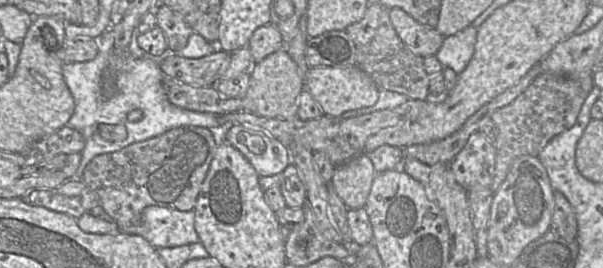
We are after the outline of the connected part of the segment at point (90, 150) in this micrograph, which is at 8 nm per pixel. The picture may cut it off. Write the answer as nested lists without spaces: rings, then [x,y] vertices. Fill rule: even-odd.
[[[109,29],[100,35],[97,38],[99,44],[99,52],[97,56],[85,62],[65,62],[62,67],[63,77],[65,82],[74,98],[75,102],[75,109],[74,112],[69,119],[68,126],[79,131],[85,139],[85,146],[83,150],[80,152],[81,154],[81,161],[79,167],[74,175],[73,179],[81,179],[84,169],[88,165],[88,163],[96,156],[100,154],[107,154],[112,153],[115,151],[119,151],[131,144],[142,142],[165,132],[179,128],[182,126],[200,126],[214,130],[224,130],[228,126],[233,125],[226,125],[223,123],[223,117],[208,113],[208,112],[196,112],[184,108],[180,108],[178,106],[173,105],[170,103],[167,97],[166,89],[165,89],[165,80],[168,78],[161,70],[159,66],[159,62],[161,57],[156,57],[152,59],[139,59],[133,56],[130,52],[126,54],[123,60],[116,61],[117,70],[117,92],[110,98],[105,98],[102,93],[102,80],[103,80],[103,73],[106,68],[110,65],[110,62],[113,59],[115,54],[114,52],[114,34]],[[133,110],[140,110],[141,111],[141,119],[138,121],[129,121],[128,114]],[[101,124],[117,124],[117,125],[124,125],[127,129],[127,137],[125,140],[122,141],[107,141],[103,138],[100,132],[100,125]]]

